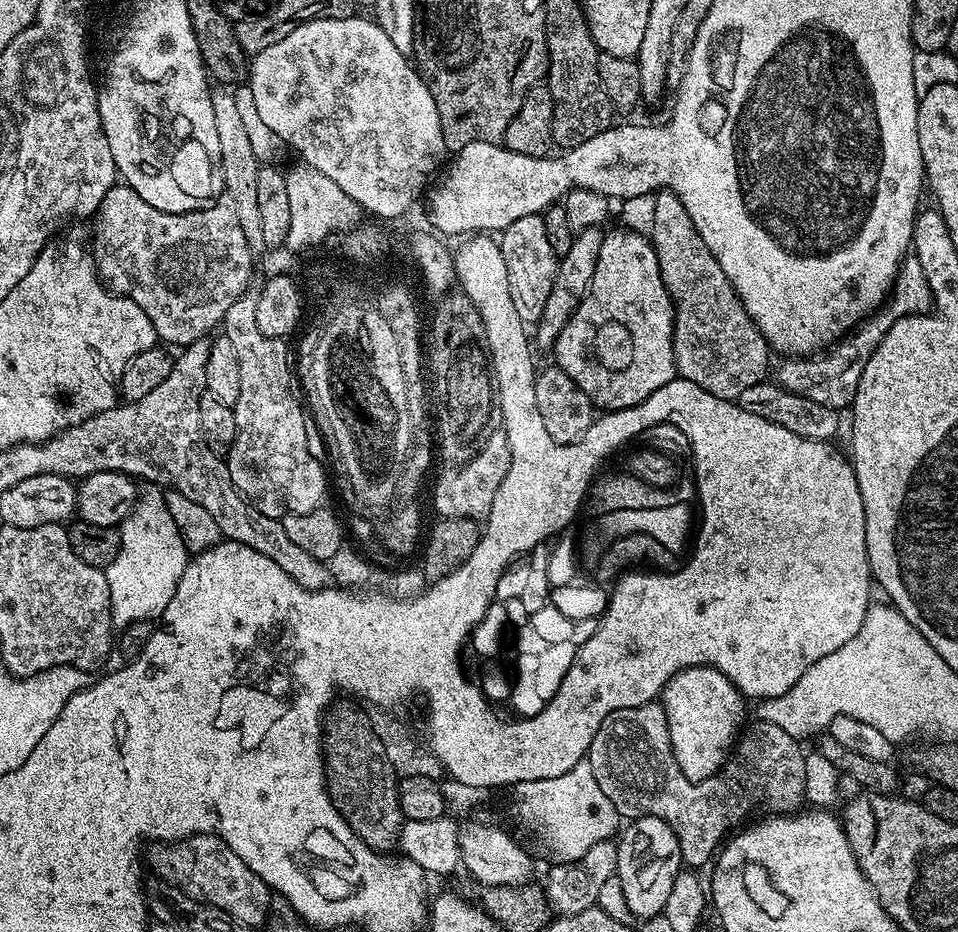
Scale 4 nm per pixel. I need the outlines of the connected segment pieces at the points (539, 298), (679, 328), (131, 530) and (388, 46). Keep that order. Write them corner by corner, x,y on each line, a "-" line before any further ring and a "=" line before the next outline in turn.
543,215
518,218
518,222
504,229
499,240
500,256
504,259
504,272
508,275
507,299
514,302
514,310
518,310
518,318
522,318
525,325
535,325
536,321
542,318
542,306
546,306
550,286
554,286
558,263
546,236
=
660,190
654,195
654,230
650,239
654,254
658,254
662,282
674,306
672,341
677,377
702,386
719,400
737,401
742,391
765,383
770,357
768,340
746,314
730,278
718,266
718,258
710,254
710,246
694,230
686,206
672,192
=
156,486
145,489
139,493
131,514
118,526
120,549
106,569
110,586
108,608
116,630
143,620
159,621
166,606
170,606
178,578
182,578
182,570
186,570
190,559
182,534
178,534
178,526
174,526
174,518
170,518
170,510
166,510
164,492
=
354,14
350,18
322,18
299,24
294,30
290,30
290,34
274,42
274,46
266,46
266,50
251,57
246,87
253,92
259,117
267,126
270,126
270,129
274,130
275,134
278,134
279,138
284,140
292,152
294,150
300,155
297,157
303,163
326,174
326,178
338,182
338,186
342,186
342,190
346,190
348,197
359,204
365,213
373,212
371,214
373,217
384,222
392,222
400,218
408,208
413,207
419,196
421,199
422,193
437,175
436,167
439,166
440,159
446,155
446,149
438,122
438,106
434,106
434,94
430,94
428,81
418,71
415,63
409,57
404,56
402,50
394,46
394,42
390,42
386,30
382,30
382,26
376,23
375,19
368,17
367,20
366,17
360,15

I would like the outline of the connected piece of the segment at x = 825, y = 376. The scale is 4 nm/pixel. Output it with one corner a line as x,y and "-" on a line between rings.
909,254
900,263
900,273
892,283
892,290
888,293
885,303
861,320
847,336
831,345
826,354
781,359
775,379
787,392
810,398
810,402
822,402
822,406
830,406
837,410
847,409
858,390
858,378
862,378
862,370
866,370
866,362
870,362
870,354
874,354
886,330
890,330
890,326
894,326
894,322
898,322
903,316
927,313
933,304
934,297
928,288
926,274
922,274
922,266
916,255

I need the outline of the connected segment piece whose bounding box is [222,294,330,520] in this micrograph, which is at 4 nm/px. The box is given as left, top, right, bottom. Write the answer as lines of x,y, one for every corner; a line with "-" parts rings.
252,294
240,296
238,302
226,310
222,325
223,336
230,338
230,346
234,346
234,354
238,356
238,402
232,405
236,433
228,447
226,463
232,484
241,496
262,514
280,520
290,514
306,514
321,507
325,503
324,491
328,486
330,488
330,480
327,475
324,477
325,465
323,464
324,468
320,465
319,458
308,445
310,424
301,397
298,392
296,397
296,392
292,389
294,364
291,359
288,361
287,343
283,339
267,337
258,330
255,322
256,299

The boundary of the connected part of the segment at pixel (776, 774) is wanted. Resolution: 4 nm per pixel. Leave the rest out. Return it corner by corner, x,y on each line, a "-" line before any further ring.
656,702
618,709
598,726
586,762
594,770
602,794
614,802
614,810
618,810
621,818
633,821
640,816
653,816
671,826
681,846
683,863
689,869
700,870
704,863
707,865
726,837
735,833
745,823
743,820
767,800
772,810
780,814
795,813
805,803
805,753
796,745
797,737
786,734
782,726
749,723
728,763
715,776
688,788
684,784
686,774
672,768
668,748
652,744
652,728
664,728
667,721
663,707

